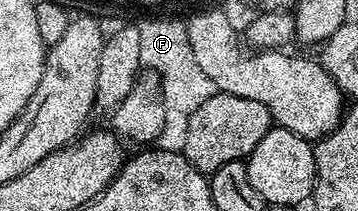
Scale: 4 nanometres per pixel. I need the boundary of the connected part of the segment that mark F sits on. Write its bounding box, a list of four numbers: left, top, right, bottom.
[137,17,218,152]

